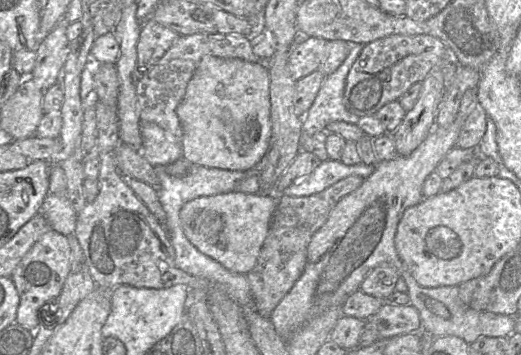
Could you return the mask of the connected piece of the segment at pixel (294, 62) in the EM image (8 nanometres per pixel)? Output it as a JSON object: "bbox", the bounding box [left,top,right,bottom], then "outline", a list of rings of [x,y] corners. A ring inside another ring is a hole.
{"bbox":[288,27,327,81],"outline":[[[297,27],[297,36],[290,46],[288,66],[295,81],[317,70],[326,55],[327,41],[320,37],[311,37]]]}

